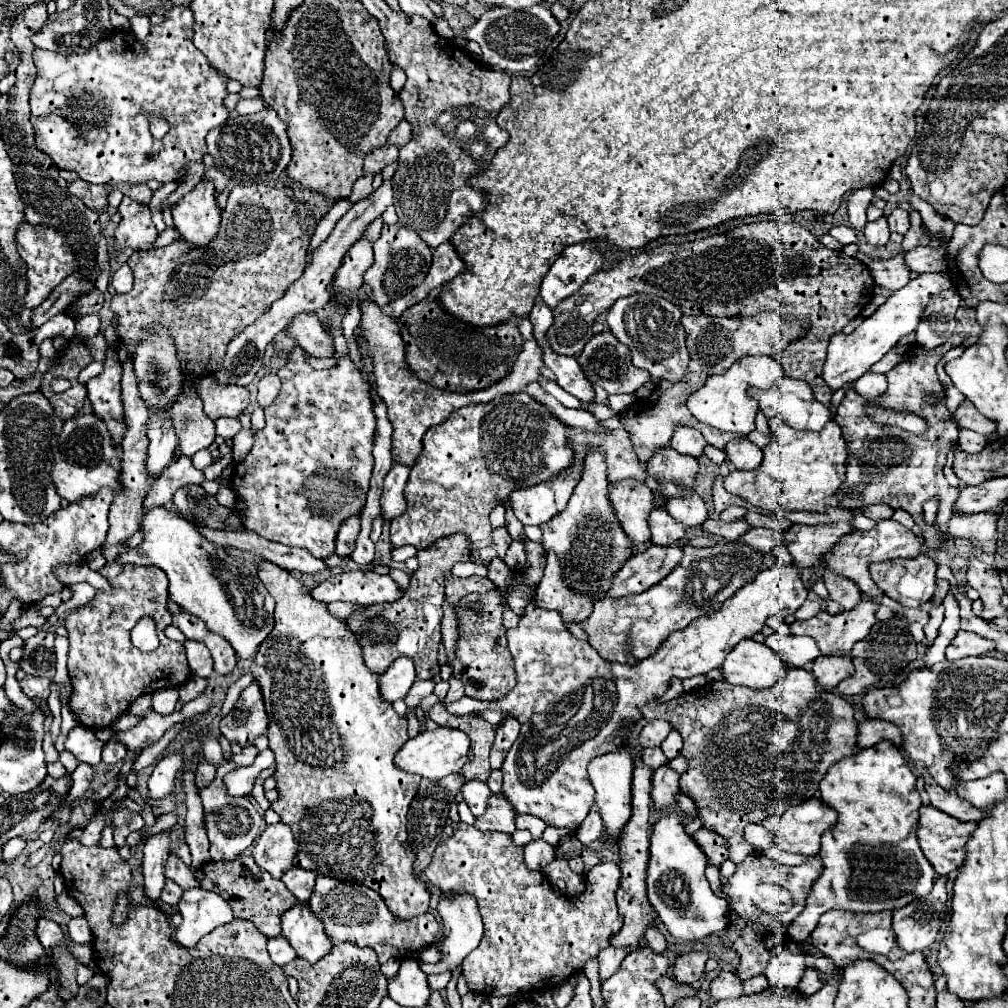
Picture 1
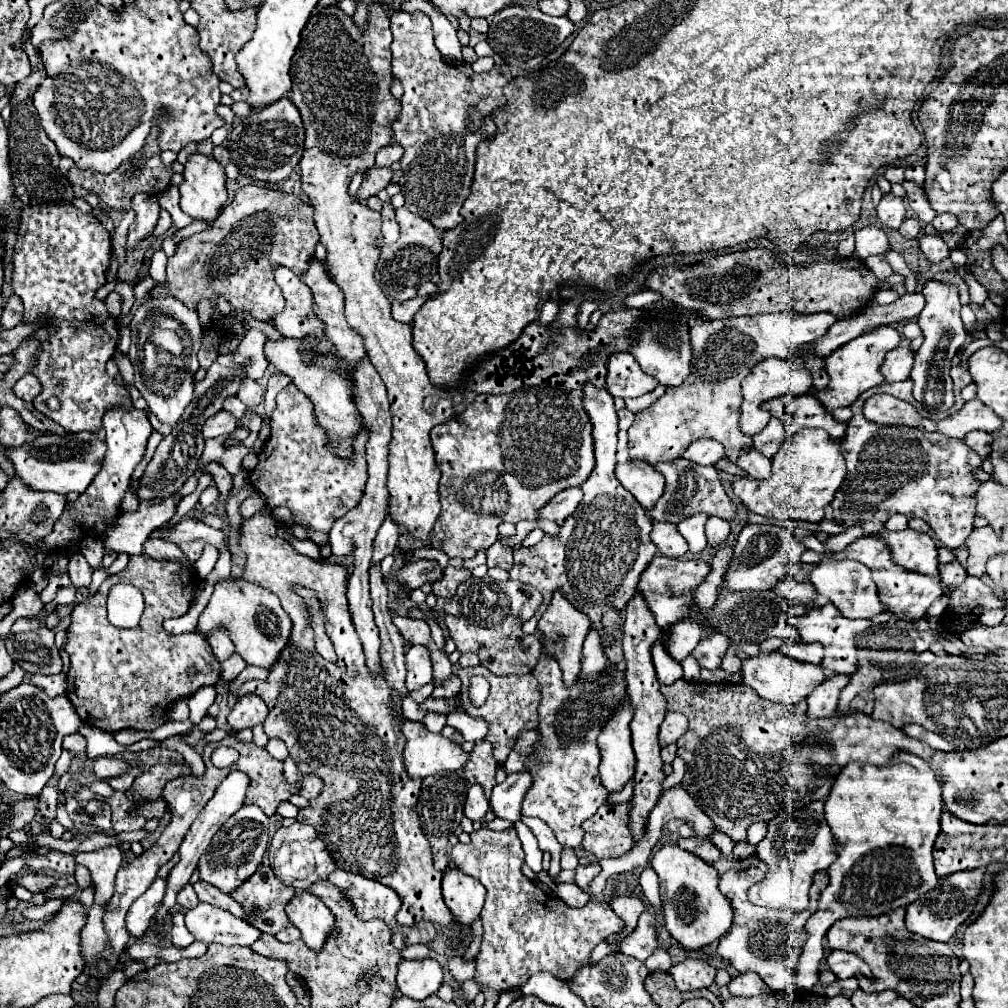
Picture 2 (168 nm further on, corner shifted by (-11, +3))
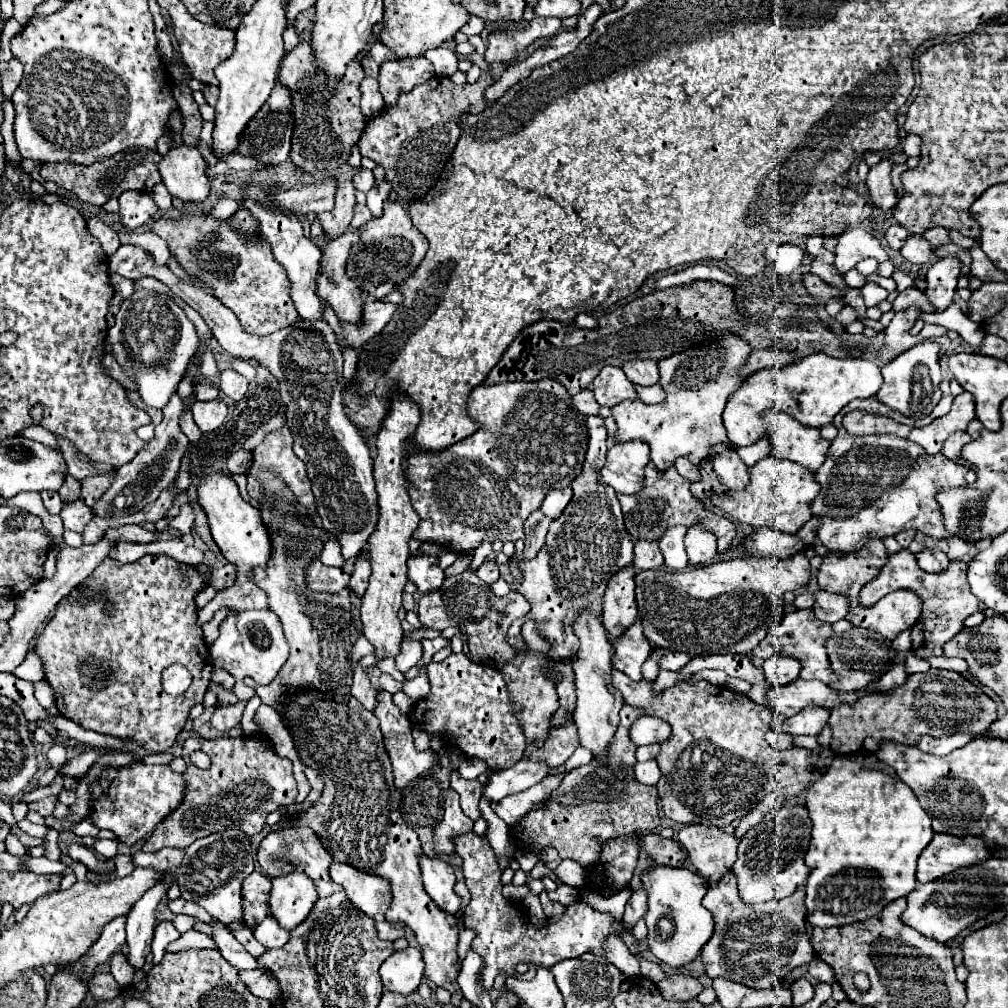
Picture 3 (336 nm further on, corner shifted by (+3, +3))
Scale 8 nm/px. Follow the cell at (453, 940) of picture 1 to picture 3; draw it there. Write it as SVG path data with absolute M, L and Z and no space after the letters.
M421 855L419 857L421 871L423 871L423 885L429 897L447 913L457 913L461 909L461 899L455 895L455 875L453 867L439 859L439 857L429 857Z

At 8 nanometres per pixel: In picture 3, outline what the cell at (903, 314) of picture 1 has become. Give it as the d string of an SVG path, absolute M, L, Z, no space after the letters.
M815 353L797 365L761 369L747 377L729 399L722 414L723 424L733 447L747 447L769 435L769 423L763 417L767 409L783 411L805 427L821 429L823 425L831 423L849 401L871 397L879 387L881 371L873 361L865 357L835 359L825 353Z

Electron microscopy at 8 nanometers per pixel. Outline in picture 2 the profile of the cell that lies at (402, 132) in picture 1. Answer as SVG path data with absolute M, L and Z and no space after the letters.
M391 143L391 145L383 147L383 149L377 153L375 165L377 165L377 167L389 167L391 163L399 161L401 157L403 157L403 147L397 145L397 143Z

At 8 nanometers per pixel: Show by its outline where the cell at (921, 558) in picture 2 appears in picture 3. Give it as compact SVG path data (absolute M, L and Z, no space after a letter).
M907 549L899 551L897 555L891 555L887 559L887 565L881 569L881 575L875 577L875 581L871 581L869 585L863 586L859 591L859 603L863 607L871 607L875 605L881 597L885 597L891 591L897 589L907 589L917 593L917 597L921 597L923 601L923 611L921 617L917 619L915 627L911 629L911 651L919 657L919 659L929 659L929 657L939 657L943 655L943 645L947 641L951 641L961 629L963 629L963 621L977 611L983 611L985 605L981 605L981 599L977 599L971 591L969 591L969 583L967 583L967 565L957 561L953 563L953 567L949 567L949 575L931 575L925 573L919 565L913 553L909 553Z

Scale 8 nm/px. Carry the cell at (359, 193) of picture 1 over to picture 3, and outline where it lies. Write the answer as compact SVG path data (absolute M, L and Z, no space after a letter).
M355 205L355 215L353 215L353 221L351 221L351 229L359 229L363 223L367 223L371 219L371 211L367 205Z

